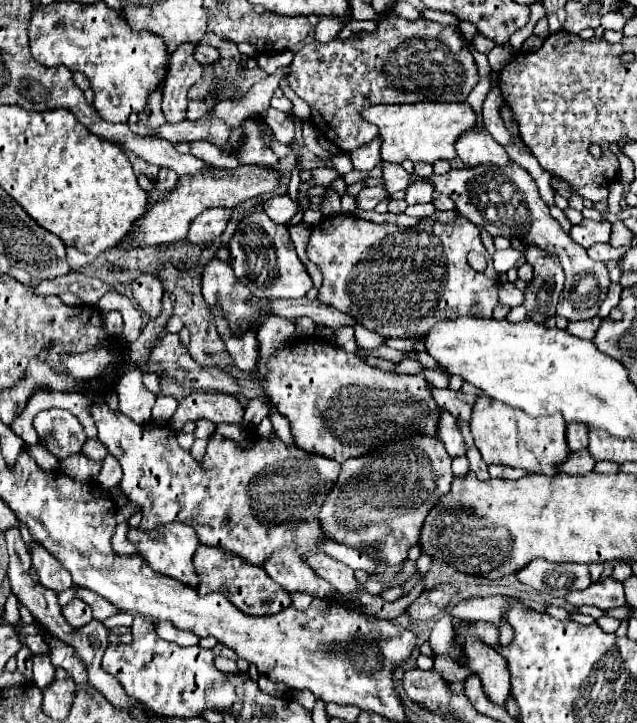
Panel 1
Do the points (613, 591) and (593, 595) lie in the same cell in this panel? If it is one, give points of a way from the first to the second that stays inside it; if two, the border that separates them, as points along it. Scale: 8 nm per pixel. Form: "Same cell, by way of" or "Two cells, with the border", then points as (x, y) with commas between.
Same cell, by way of (601, 592)

